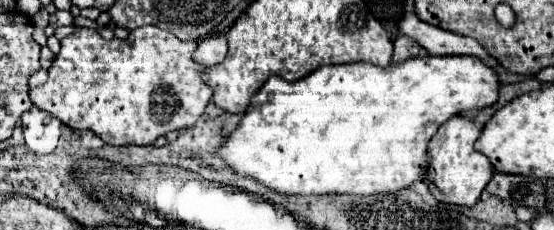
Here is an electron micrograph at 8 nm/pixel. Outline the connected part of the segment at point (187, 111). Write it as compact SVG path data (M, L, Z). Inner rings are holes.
M156 26L132 30L128 42L118 38L104 40L96 30L76 28L72 36L62 40L62 50L48 70L48 80L30 90L30 100L36 108L52 114L68 128L76 132L88 130L110 146L148 146L170 130L194 126L212 100L212 88L200 78L204 66L192 60L196 46L196 42L182 42Z

